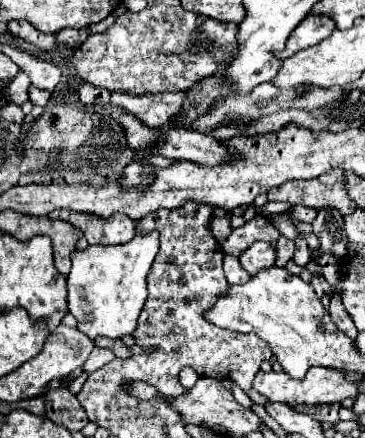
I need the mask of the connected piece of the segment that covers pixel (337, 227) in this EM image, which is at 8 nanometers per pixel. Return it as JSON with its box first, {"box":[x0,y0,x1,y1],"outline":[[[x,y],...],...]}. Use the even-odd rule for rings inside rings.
{"box":[313,207,345,261],"outline":[[[323,207],[317,211],[317,217],[313,221],[313,233],[319,237],[321,251],[333,253],[339,261],[345,257],[345,221],[343,215],[337,209]]]}

